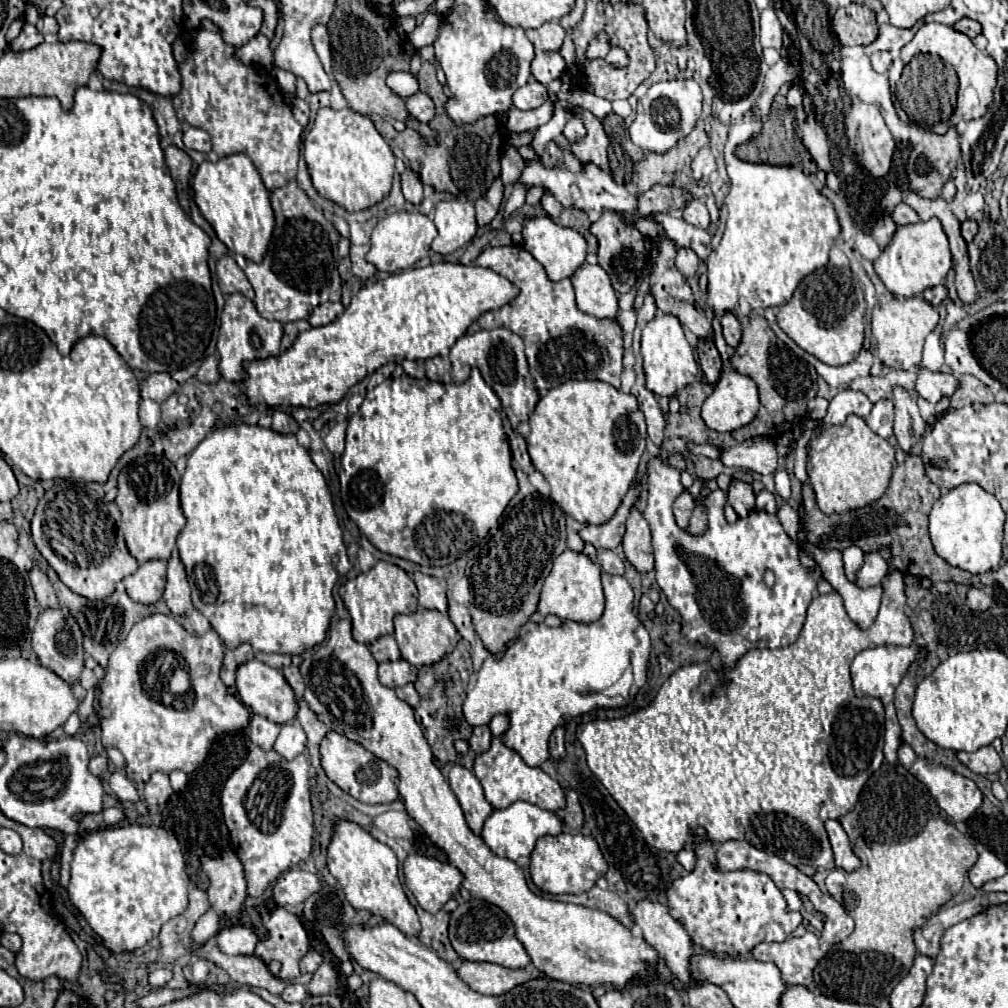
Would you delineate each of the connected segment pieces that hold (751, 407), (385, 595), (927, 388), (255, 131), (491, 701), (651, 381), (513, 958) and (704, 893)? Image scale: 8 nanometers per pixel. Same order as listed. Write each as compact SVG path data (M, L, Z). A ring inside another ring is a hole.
M714 315L712 317L713 340L717 344L717 350L723 358L723 374L719 378L719 384L715 386L715 390L711 392L711 396L705 398L703 406L701 406L701 418L707 424L707 428L717 430L717 432L733 432L735 428L741 428L745 424L749 424L749 420L753 420L753 416L757 414L759 408L759 396L757 396L757 384L753 384L753 380L749 380L749 376L741 376L739 372L733 372L729 368L729 354L727 354L727 342L723 340L721 334L721 324L719 318Z
M377 562L369 572L343 584L339 594L353 620L353 638L363 644L371 644L381 636L393 634L393 618L397 614L413 614L417 610L415 582L405 570L389 562Z
M919 370L919 378L917 378L915 388L917 388L921 398L929 400L931 404L937 404L943 396L951 398L955 394L955 388L959 388L959 382L953 374Z
M199 30L189 46L189 58L179 64L183 92L173 100L173 106L181 122L209 132L213 152L219 158L231 154L249 156L265 188L277 190L297 174L303 126L293 118L291 106L277 86L273 82L267 84L257 68L245 66L241 60L233 58L233 52L235 48L225 44L219 32Z
M601 574L603 580L603 592L605 592L605 612L597 622L591 624L579 624L573 620L563 620L561 626L549 628L545 624L527 622L519 638L507 646L507 650L497 658L495 654L489 654L477 672L477 682L471 692L467 692L467 698L463 702L463 714L465 720L471 726L489 724L495 714L503 714L509 718L509 730L501 734L501 740L505 746L513 748L515 752L521 752L521 758L529 766L541 766L549 758L547 742L549 734L555 726L563 724L565 718L583 714L585 710L575 708L575 694L587 694L587 692L603 692L611 684L619 680L619 676L625 672L627 666L633 668L633 672L645 672L647 660L651 652L649 634L643 628L643 624L637 620L637 616L631 612L633 608L633 590L629 582L623 576L611 576Z
M659 314L643 328L641 354L643 354L645 378L647 378L645 386L655 396L675 396L679 390L693 384L699 376L693 348L685 338L681 322L673 314Z
M469 900L459 904L455 912L451 912L451 924L449 924L449 940L463 960L473 960L473 962L493 962L505 968L525 968L531 958L525 952L523 944L515 938L515 928L509 920L509 916L485 902L485 900Z
M697 826L691 834L699 838L693 844L697 856L695 868L687 876L673 880L665 894L669 914L677 914L677 922L691 936L693 944L713 954L743 958L761 942L783 942L783 938L791 938L803 916L801 912L787 912L787 902L773 880L755 870L719 870L715 844L707 838L705 828Z

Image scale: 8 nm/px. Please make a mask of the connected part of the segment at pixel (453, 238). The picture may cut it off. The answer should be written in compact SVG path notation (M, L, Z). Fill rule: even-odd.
M443 200L435 208L435 226L439 230L431 250L439 254L451 254L467 244L477 230L475 208L467 200Z

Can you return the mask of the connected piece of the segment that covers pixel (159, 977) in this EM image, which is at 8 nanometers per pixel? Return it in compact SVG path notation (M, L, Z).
M157 968L157 970L153 970L151 974L149 974L149 982L153 984L153 986L165 986L169 980L171 980L171 972L169 970L165 970L165 968Z

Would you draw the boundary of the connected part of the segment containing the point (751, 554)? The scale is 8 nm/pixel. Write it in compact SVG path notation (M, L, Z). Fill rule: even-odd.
M651 458L647 474L649 498L643 518L649 522L653 534L655 578L667 602L683 618L683 636L693 644L713 648L725 672L751 648L783 648L793 644L813 600L813 588L817 592L823 574L819 566L809 570L799 562L797 544L785 534L779 518L753 510L747 518L729 524L723 516L727 493L717 488L701 500L707 512L707 530L699 536L691 536L677 526L671 512L673 500L683 490L679 470L665 464L661 458ZM767 568L775 572L773 588L763 582Z

